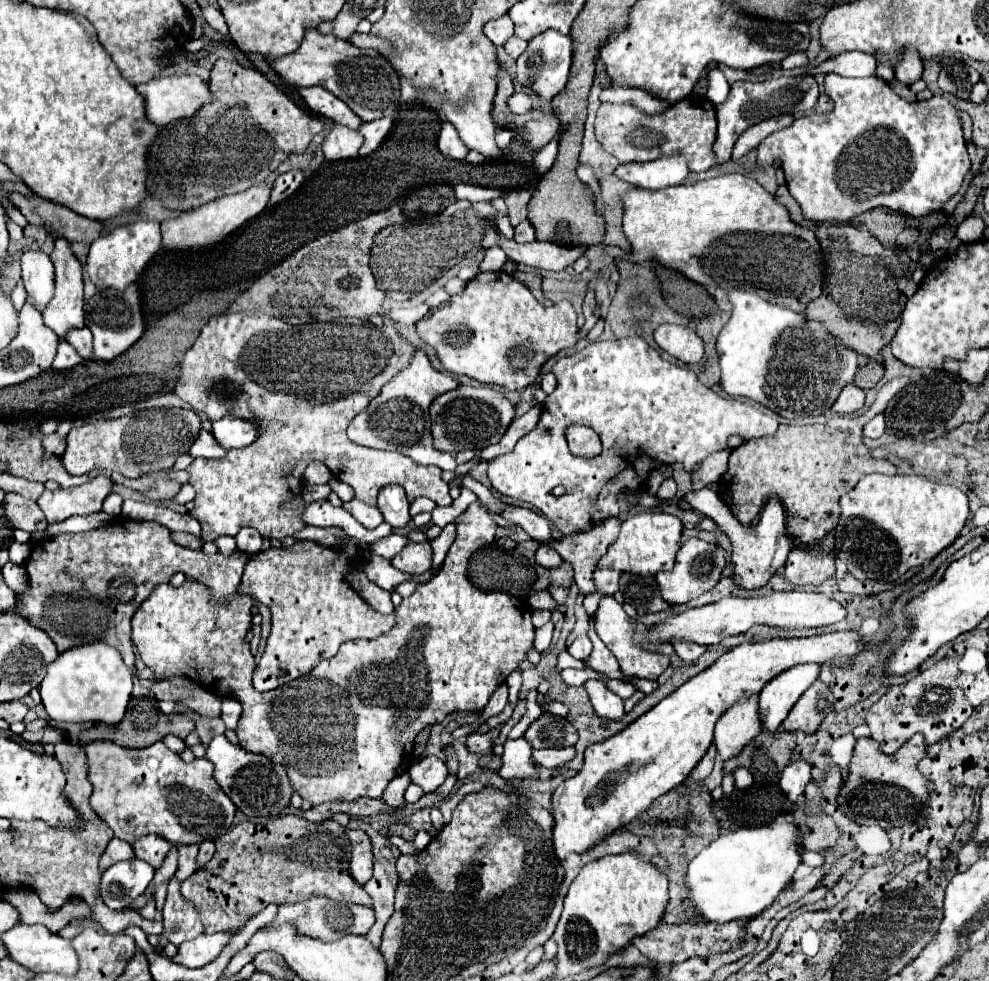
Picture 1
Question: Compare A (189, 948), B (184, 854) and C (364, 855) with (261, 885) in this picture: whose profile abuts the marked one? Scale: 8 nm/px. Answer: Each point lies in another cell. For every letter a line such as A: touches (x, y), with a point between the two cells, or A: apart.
A: touches (218, 932)
B: touches (189, 876)
C: touches (350, 858)

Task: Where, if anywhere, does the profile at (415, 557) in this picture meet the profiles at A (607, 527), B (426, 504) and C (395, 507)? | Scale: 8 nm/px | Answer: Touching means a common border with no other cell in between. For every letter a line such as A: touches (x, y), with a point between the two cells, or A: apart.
A: apart
B: apart
C: apart

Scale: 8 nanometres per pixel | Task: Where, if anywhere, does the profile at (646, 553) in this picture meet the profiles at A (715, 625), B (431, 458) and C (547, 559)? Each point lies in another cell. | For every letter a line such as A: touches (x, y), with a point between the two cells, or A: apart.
A: apart
B: apart
C: apart

